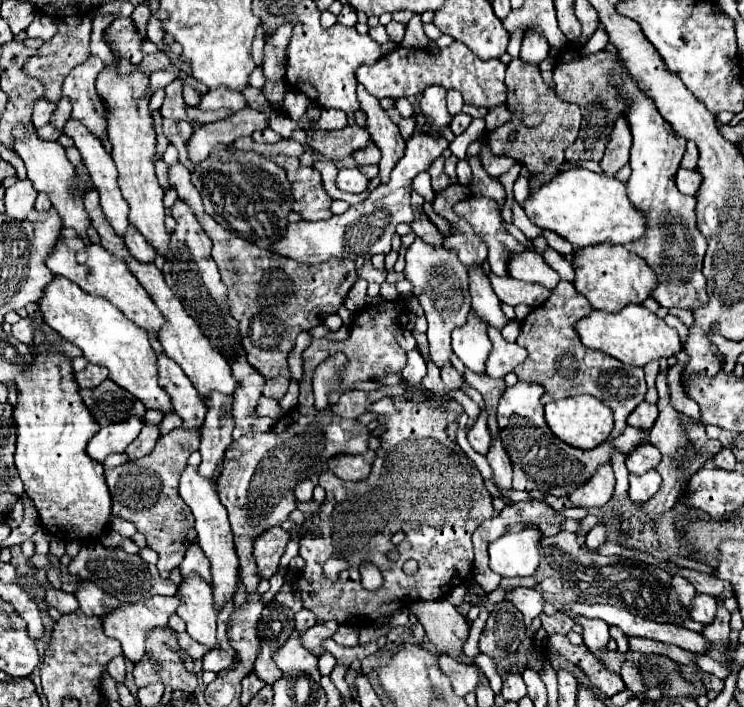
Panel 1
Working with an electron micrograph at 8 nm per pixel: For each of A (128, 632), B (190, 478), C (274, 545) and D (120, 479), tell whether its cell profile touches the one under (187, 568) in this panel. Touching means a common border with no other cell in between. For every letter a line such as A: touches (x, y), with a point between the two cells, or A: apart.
A: apart
B: touches (208, 560)
C: apart
D: touches (185, 553)

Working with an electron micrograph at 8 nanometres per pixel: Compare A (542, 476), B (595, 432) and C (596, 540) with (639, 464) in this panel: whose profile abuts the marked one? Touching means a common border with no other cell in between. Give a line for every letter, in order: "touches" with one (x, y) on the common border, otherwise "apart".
A: touches (636, 448)
B: apart
C: apart

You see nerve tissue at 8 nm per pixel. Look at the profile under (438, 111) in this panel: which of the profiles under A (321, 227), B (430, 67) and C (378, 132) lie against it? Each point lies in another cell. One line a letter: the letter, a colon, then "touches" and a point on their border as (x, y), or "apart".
A: touches (432, 136)
B: touches (435, 85)
C: apart

